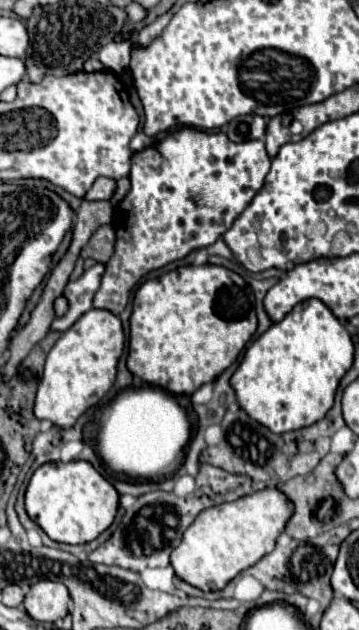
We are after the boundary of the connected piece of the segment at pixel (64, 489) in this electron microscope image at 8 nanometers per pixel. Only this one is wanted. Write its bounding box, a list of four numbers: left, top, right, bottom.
[24,462,118,544]

